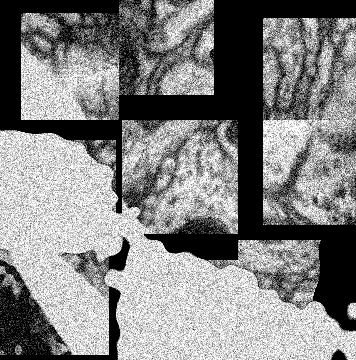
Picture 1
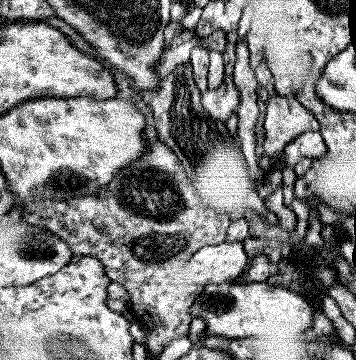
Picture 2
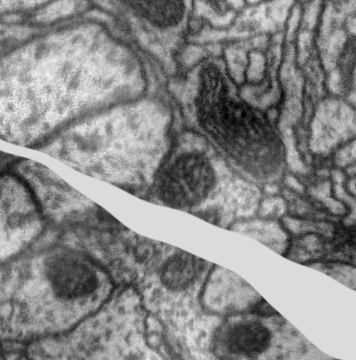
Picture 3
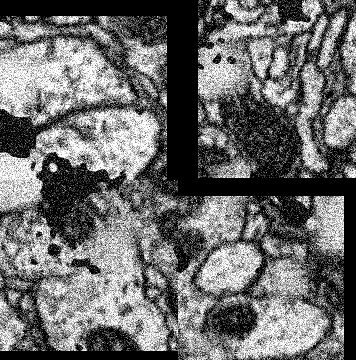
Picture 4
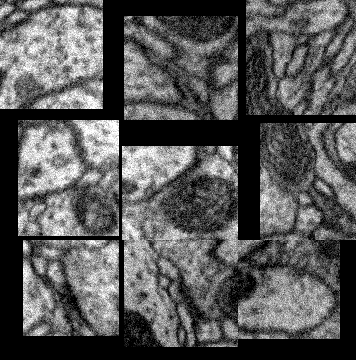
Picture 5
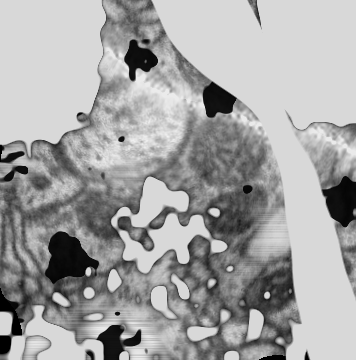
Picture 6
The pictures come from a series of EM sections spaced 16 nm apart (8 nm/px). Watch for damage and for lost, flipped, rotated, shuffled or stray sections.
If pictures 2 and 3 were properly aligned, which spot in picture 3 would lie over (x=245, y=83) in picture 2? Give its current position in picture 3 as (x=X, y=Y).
(x=292, y=81)

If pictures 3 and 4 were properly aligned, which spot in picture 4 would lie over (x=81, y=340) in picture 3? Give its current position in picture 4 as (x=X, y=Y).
(x=81, y=286)

